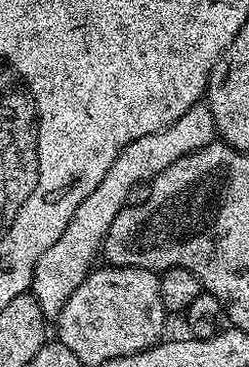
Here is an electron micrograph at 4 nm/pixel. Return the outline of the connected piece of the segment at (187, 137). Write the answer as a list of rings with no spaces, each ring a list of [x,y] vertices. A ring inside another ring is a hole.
[[[198,103],[187,107],[187,111],[183,111],[175,123],[163,127],[163,131],[151,131],[151,135],[143,135],[143,139],[135,139],[135,143],[127,143],[127,147],[119,151],[115,163],[107,167],[103,183],[99,183],[99,187],[95,187],[95,191],[91,191],[91,195],[87,195],[87,199],[75,207],[71,223],[67,223],[67,227],[63,227],[63,235],[59,235],[59,239],[55,239],[55,243],[43,251],[35,267],[31,294],[38,301],[46,319],[58,317],[63,311],[63,303],[67,303],[71,297],[71,291],[75,291],[75,287],[79,287],[79,283],[89,277],[95,265],[93,260],[102,252],[105,236],[115,215],[126,208],[131,187],[145,182],[152,183],[160,173],[167,171],[167,167],[171,167],[171,163],[175,163],[175,159],[197,153],[203,147],[213,144],[216,137],[217,128],[211,119],[208,104]]]

